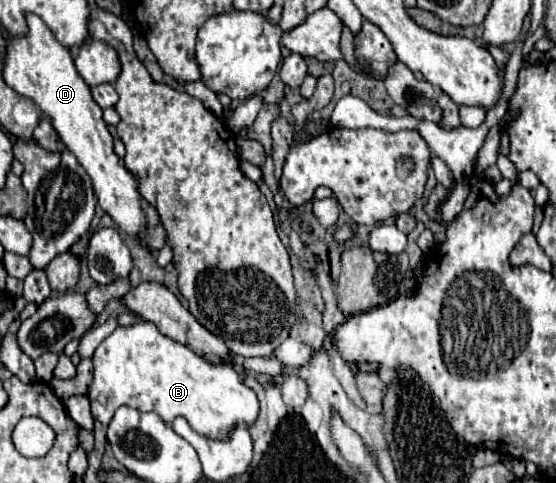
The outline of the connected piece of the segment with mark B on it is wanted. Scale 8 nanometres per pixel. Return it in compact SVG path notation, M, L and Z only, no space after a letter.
M144 320L132 326L118 326L96 348L92 362L94 362L94 380L92 380L88 398L92 404L94 420L102 422L104 426L112 420L114 412L122 404L130 408L138 408L140 412L156 412L166 424L172 424L176 416L184 416L198 434L204 434L210 438L224 438L230 432L232 424L238 424L238 422L252 424L258 416L256 394L244 386L244 382L240 380L240 374L230 364L222 364L222 366L206 364L206 360L202 360L190 348L162 336L154 324Z

